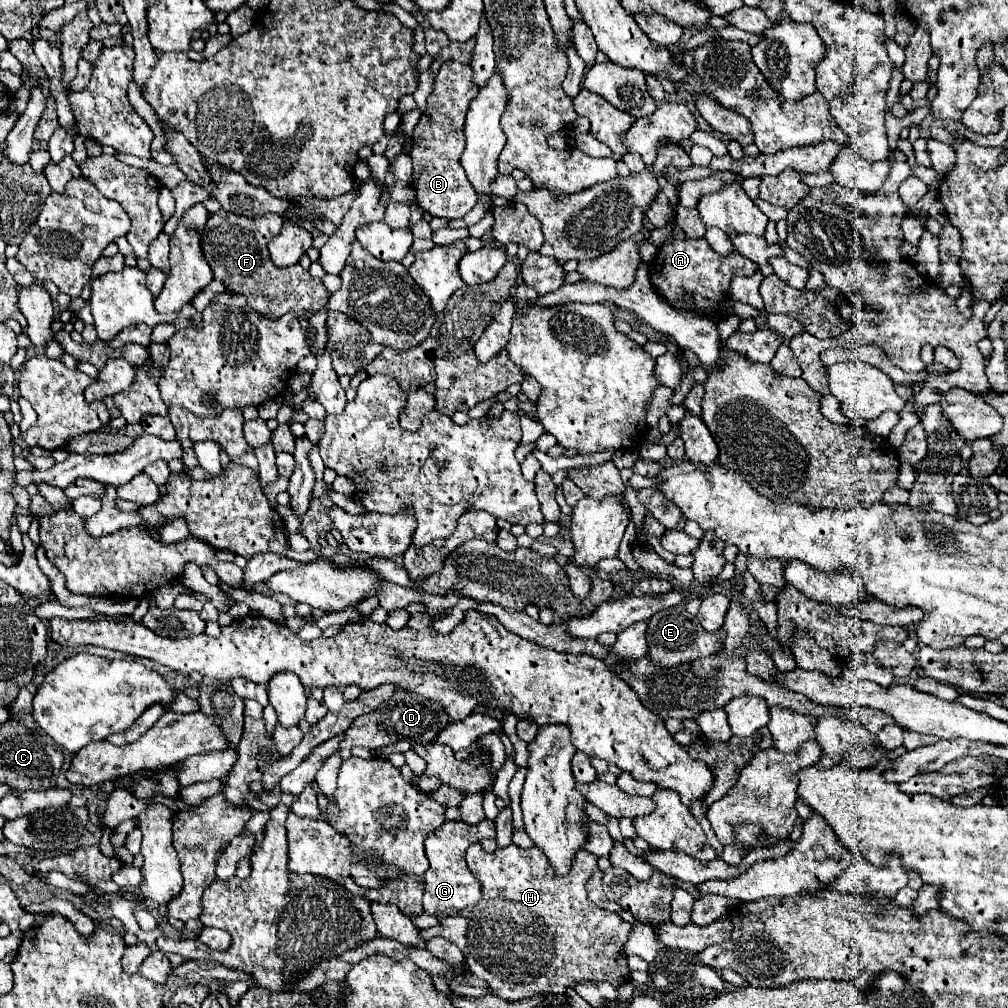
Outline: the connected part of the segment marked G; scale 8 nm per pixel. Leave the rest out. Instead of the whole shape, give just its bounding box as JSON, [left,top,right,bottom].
[424,820,496,916]

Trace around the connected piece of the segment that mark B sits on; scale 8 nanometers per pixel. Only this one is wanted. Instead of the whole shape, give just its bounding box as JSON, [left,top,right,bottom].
[410,62,478,220]

